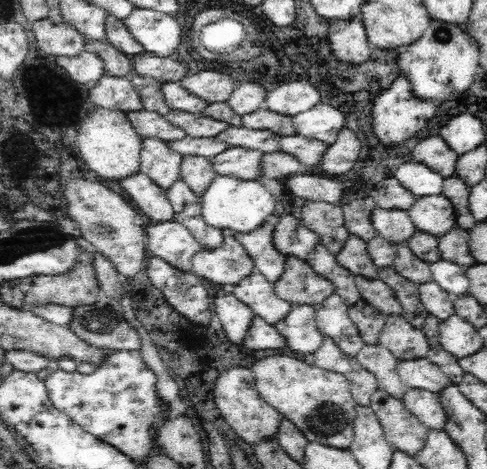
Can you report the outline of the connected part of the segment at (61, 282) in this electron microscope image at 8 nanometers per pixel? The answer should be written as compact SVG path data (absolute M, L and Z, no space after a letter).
M82 249L78 263L62 275L42 275L25 288L23 309L30 311L34 305L52 303L66 307L96 303L99 281L93 266L93 255Z

